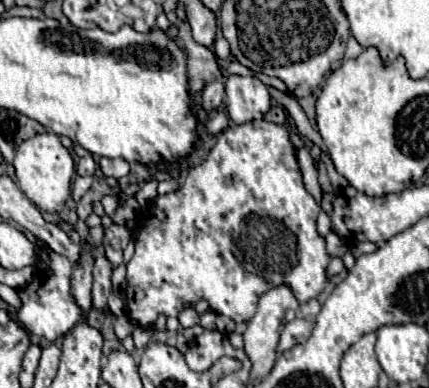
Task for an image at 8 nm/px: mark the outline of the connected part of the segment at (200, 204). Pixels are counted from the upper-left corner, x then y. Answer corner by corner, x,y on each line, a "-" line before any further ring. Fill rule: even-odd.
265,119
235,127
231,125
217,135
217,143
205,161
189,169
187,179
179,189
155,199
151,215
141,223
135,235
135,255
127,263
127,289
123,297
133,323
137,321
141,327
151,327
159,313
175,317
183,309
185,301
197,303
199,299
207,299
215,313
225,315
235,323
247,323
255,315
259,297
277,285
291,287
299,303
315,299
327,287
327,265
333,257
327,251
325,239
317,233
317,215
321,213
321,205
303,187
295,153
297,149
291,145
285,125
269,123
-
251,213
283,221
297,235
299,253
297,263
291,265
291,269
267,259
263,261
259,251
247,249
247,243
241,239
241,231
245,217

